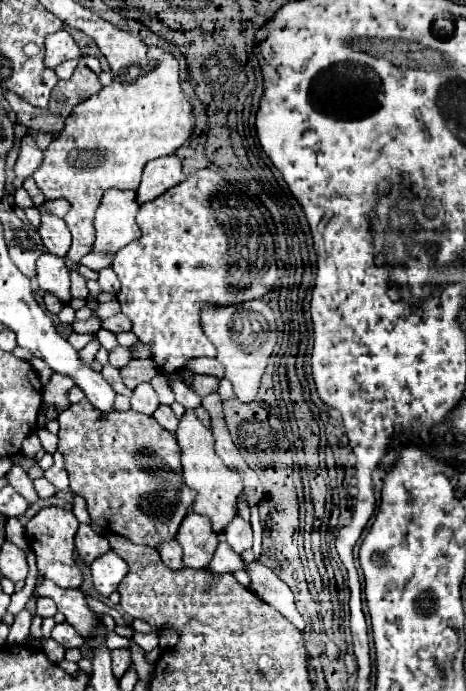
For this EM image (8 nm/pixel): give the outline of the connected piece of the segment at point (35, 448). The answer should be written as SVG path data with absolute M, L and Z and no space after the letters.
M33 432L31 436L25 438L25 444L23 444L23 454L29 456L29 458L35 458L35 454L41 450L41 442L37 438L37 434Z

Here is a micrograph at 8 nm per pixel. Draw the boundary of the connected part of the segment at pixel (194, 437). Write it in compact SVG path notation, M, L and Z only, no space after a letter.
M193 410L185 412L185 416L179 422L175 436L177 436L179 448L181 448L181 466L183 466L185 484L189 484L189 488L193 488L197 492L197 498L193 502L193 512L207 516L211 520L213 532L221 534L237 514L237 502L235 500L237 500L239 492L243 490L243 482L241 482L239 474L229 470L221 462L221 458L215 454L213 434L209 432L209 428L205 428L197 420Z

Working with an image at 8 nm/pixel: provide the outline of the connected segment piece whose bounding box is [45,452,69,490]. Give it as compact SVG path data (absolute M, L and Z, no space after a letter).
M55 452L55 464L45 470L45 478L55 486L55 490L65 490L69 488L69 480L67 480L67 472L65 472L65 466L63 466L63 456L61 452Z

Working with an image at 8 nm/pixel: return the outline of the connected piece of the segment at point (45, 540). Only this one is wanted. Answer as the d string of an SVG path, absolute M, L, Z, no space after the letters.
M59 506L43 508L37 514L37 518L33 516L25 526L25 538L27 538L27 544L31 546L31 550L35 552L39 574L47 580L53 580L55 584L59 584L63 588L79 588L79 584L81 584L81 570L73 558L73 550L75 550L73 540L77 534L77 526L79 526L79 522L77 522L75 514L71 510L65 510Z

